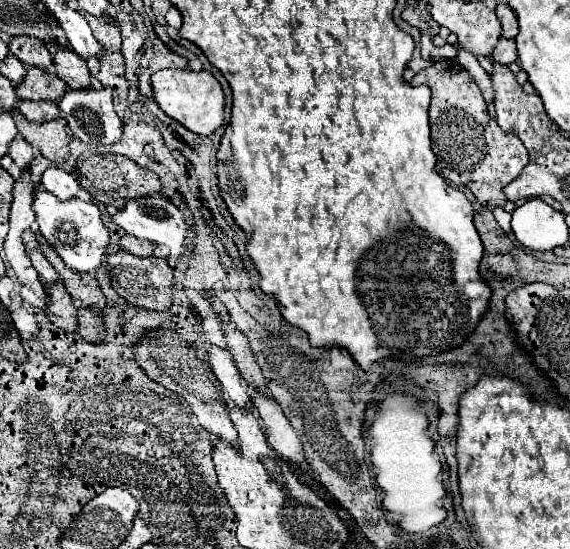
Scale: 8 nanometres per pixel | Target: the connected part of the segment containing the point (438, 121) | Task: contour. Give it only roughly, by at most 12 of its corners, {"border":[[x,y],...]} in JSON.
{"border":[[455,61],[411,83],[433,93],[437,173],[483,207],[529,161]]}

